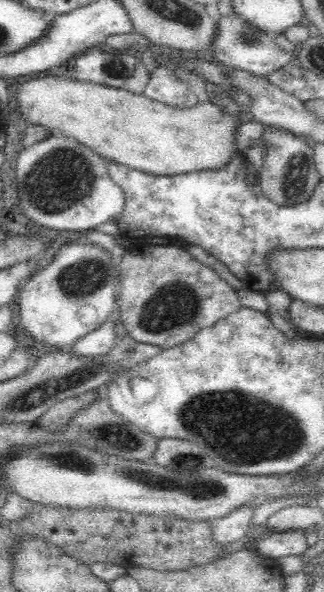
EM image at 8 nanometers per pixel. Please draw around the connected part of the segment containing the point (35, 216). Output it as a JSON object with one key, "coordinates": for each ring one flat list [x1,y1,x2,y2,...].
{"coordinates":[[50,134,38,140,20,152,16,164,21,209,30,222,46,226,54,234,58,234,58,230,96,229,103,222,115,220,123,211,125,196,111,179,107,163,93,149,62,134]]}

